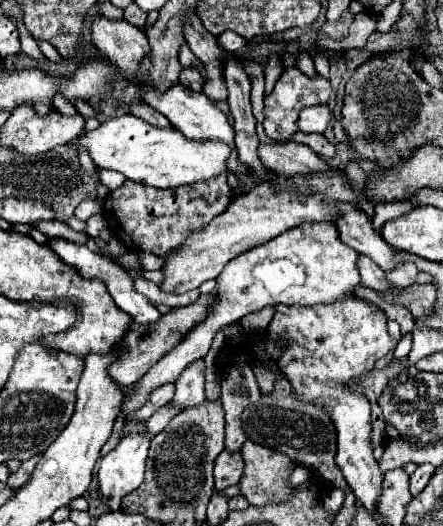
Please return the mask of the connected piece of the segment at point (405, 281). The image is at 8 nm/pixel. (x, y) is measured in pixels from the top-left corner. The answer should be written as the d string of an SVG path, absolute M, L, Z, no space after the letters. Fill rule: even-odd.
M401 263L395 269L387 271L385 279L387 279L387 283L391 283L397 289L405 289L405 287L415 283L417 275L419 273L417 273L417 267L413 267L413 263Z

